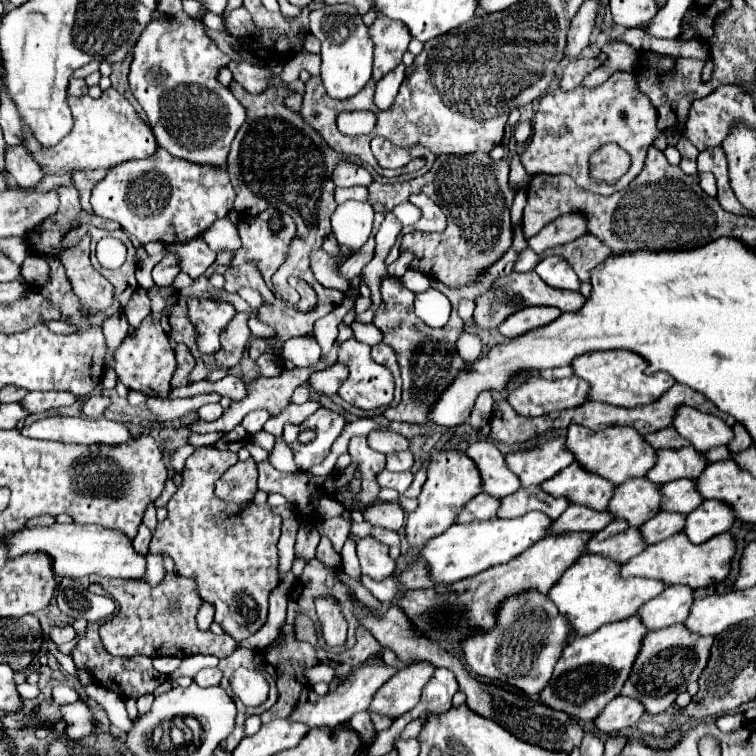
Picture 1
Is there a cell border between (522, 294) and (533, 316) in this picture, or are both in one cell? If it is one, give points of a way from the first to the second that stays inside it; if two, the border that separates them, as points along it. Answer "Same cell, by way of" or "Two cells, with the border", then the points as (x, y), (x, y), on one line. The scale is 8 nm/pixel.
Two cells, with the border (497, 331), (500, 325), (503, 325), (504, 321), (508, 320), (508, 317), (520, 312), (523, 308), (533, 306), (557, 307), (563, 312)

